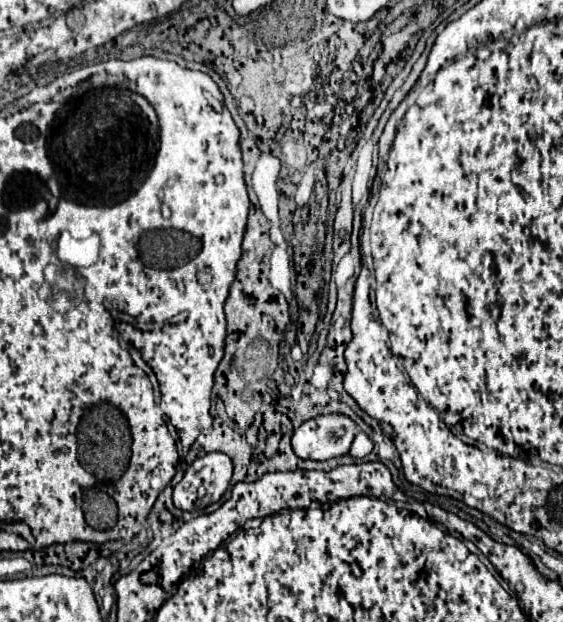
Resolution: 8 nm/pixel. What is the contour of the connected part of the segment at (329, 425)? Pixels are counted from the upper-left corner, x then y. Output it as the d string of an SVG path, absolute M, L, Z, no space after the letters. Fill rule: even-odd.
M321 414L303 422L293 434L293 450L305 460L329 460L349 452L357 424L345 414Z

